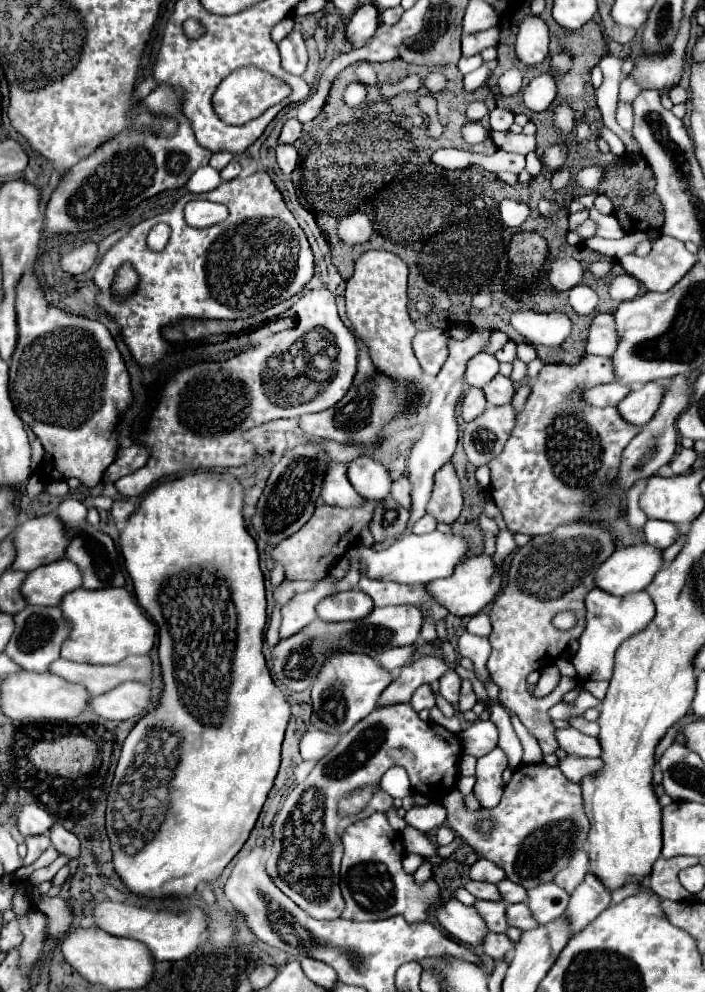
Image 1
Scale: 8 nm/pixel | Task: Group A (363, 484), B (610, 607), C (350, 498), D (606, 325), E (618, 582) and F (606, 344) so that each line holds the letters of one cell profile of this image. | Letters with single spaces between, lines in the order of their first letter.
A
B
C
D F
E

